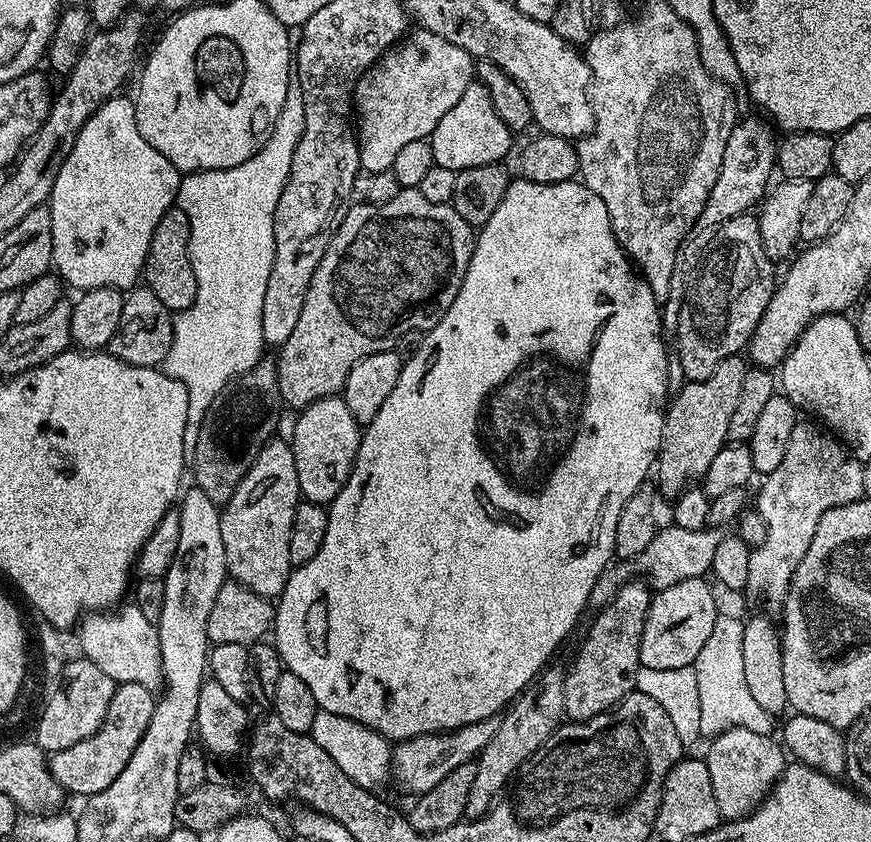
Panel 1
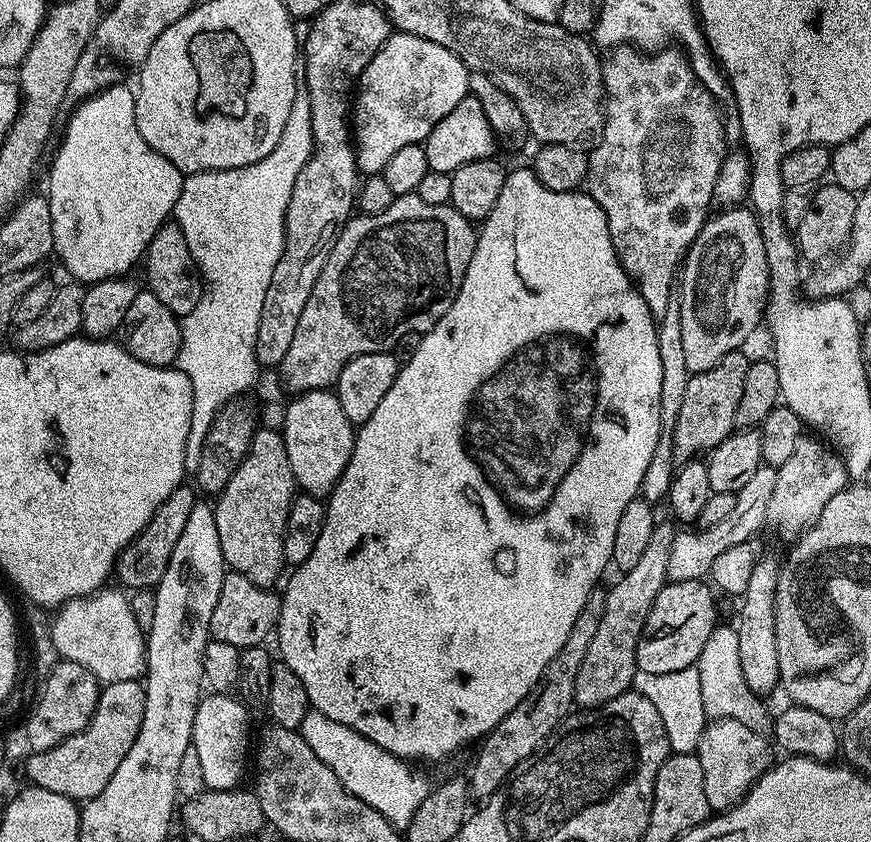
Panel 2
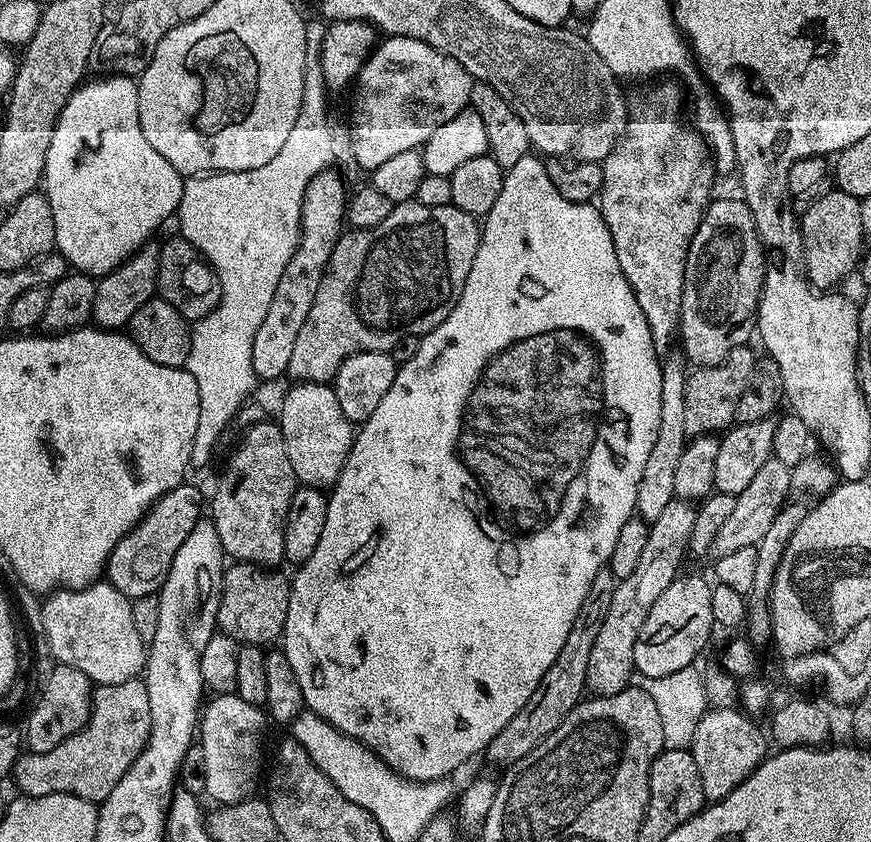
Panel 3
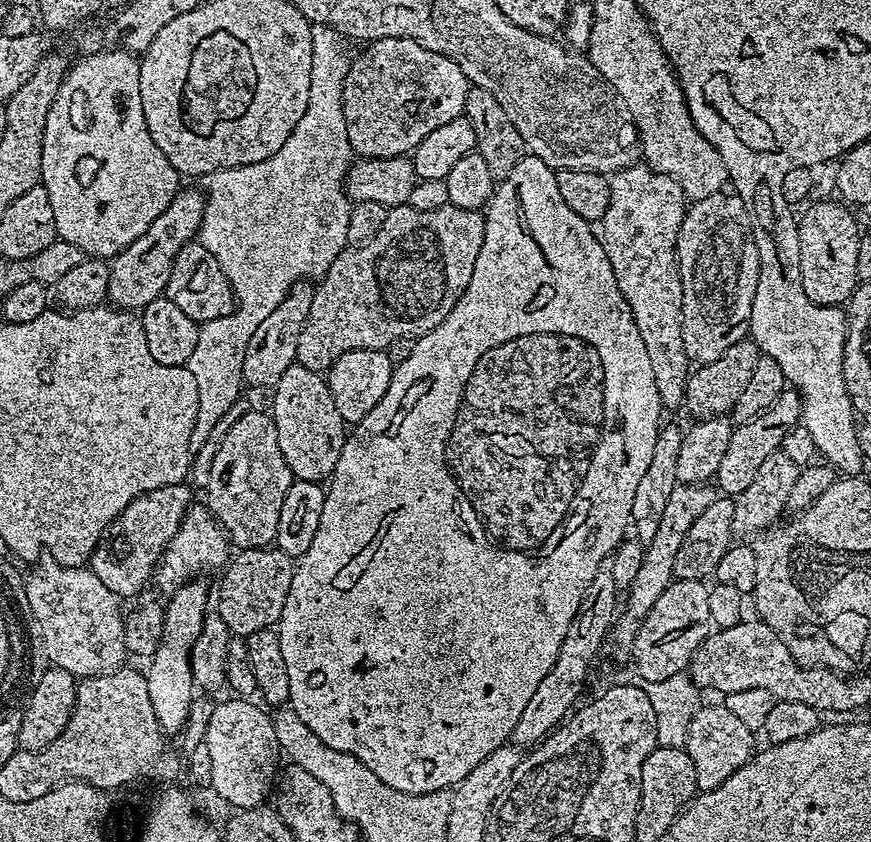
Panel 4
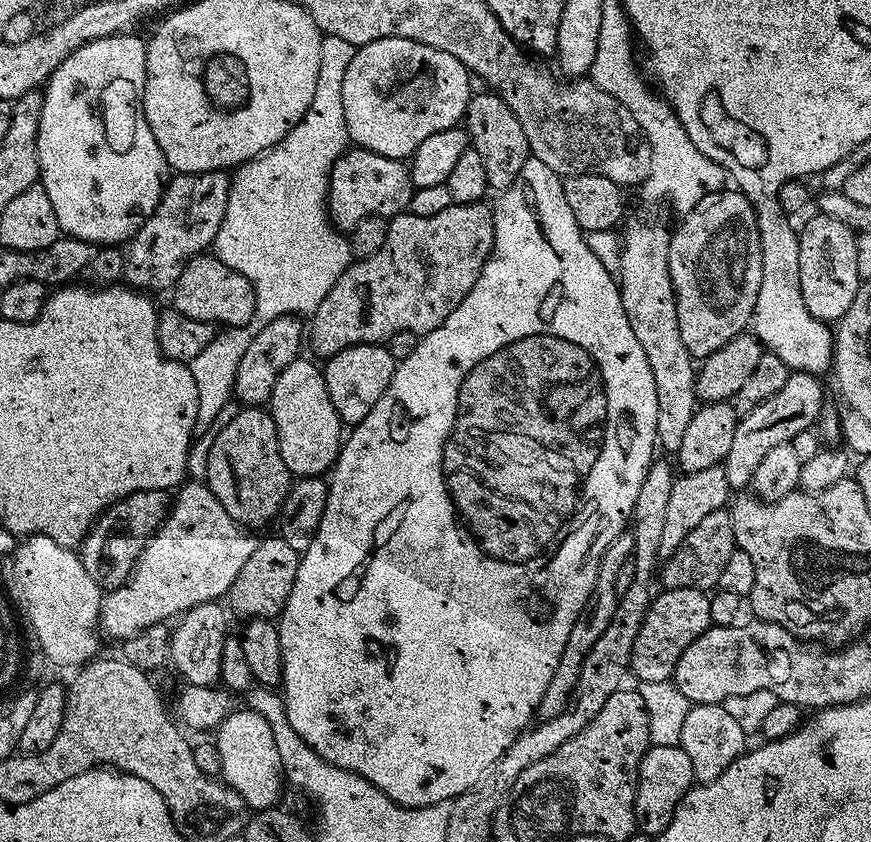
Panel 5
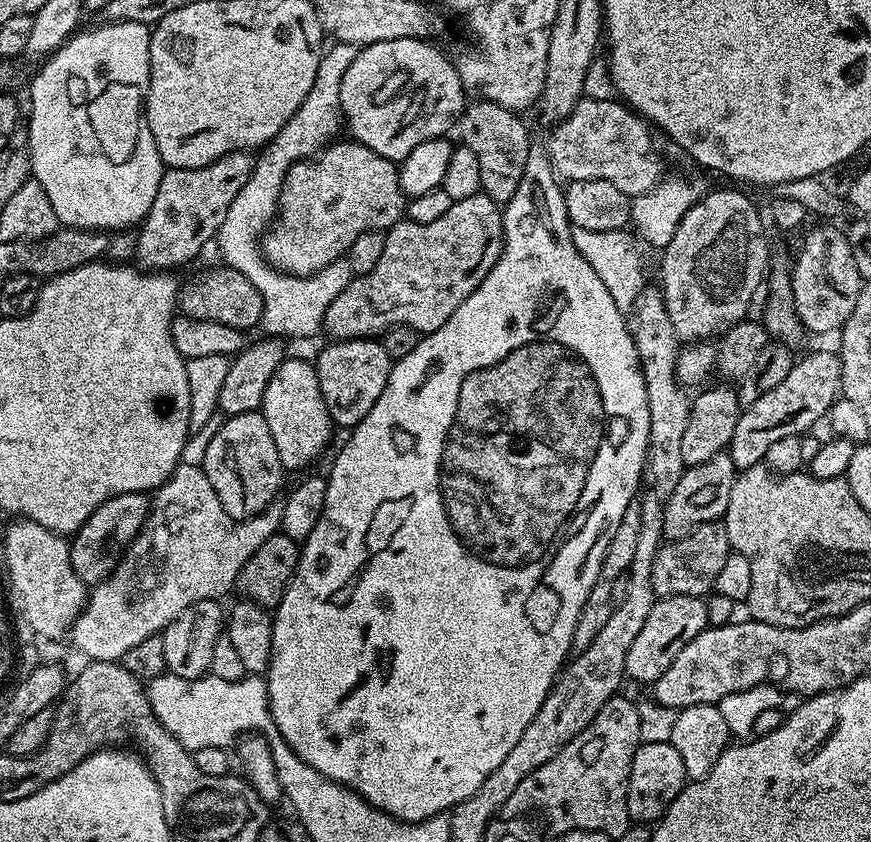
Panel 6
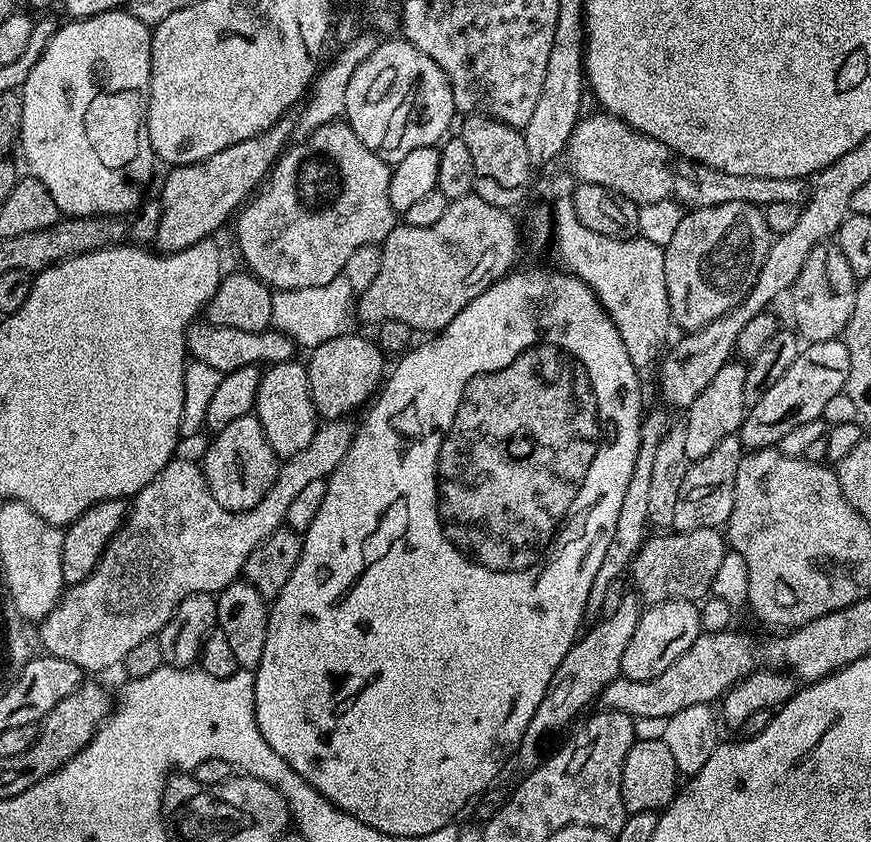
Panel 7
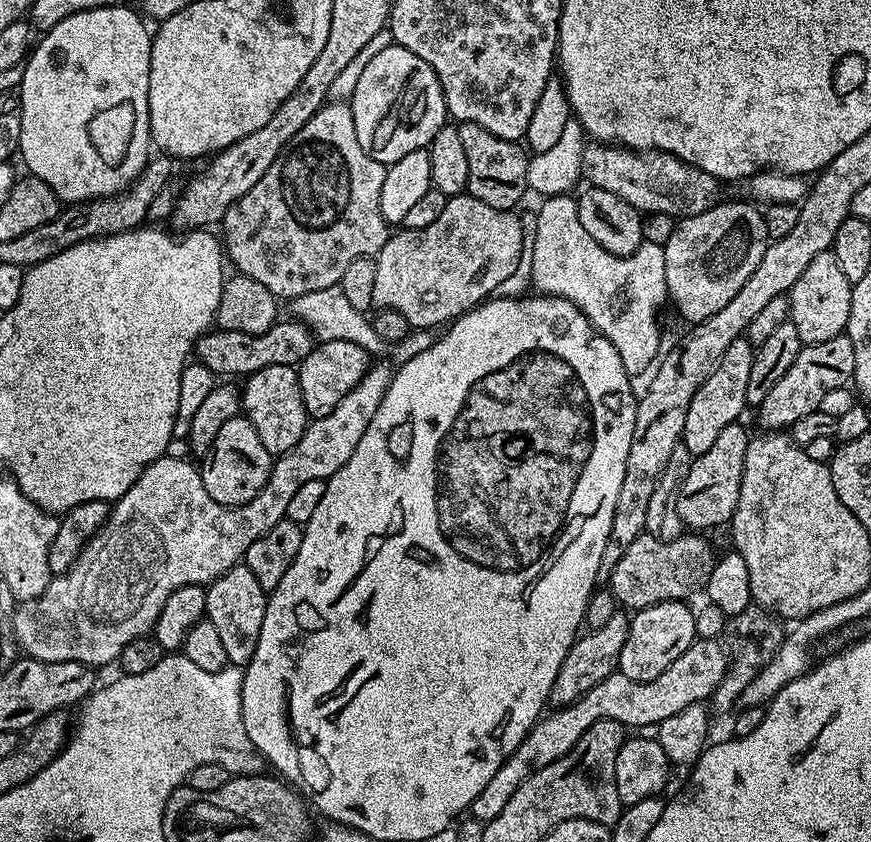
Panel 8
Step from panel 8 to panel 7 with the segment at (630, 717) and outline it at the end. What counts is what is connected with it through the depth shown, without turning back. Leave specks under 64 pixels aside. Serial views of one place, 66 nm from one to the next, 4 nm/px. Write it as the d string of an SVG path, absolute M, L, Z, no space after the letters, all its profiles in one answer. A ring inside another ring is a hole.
M734 631L704 632L692 643L690 650L686 650L686 654L682 654L682 658L678 658L678 662L674 662L674 666L670 666L662 674L658 674L658 678L653 680L617 678L614 682L610 682L610 686L606 686L606 690L600 695L599 703L607 710L618 710L635 719L668 719L668 717L678 714L678 710L686 710L686 706L712 704L719 701L732 685L744 680L751 672L757 671L758 668L755 642L750 637Z

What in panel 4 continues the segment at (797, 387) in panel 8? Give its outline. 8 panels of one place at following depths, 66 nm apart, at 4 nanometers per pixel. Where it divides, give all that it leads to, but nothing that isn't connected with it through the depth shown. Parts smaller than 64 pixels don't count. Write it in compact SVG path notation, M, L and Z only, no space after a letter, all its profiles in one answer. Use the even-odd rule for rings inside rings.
M786 388L782 395L776 400L774 406L768 408L762 415L758 415L753 420L747 420L744 424L737 424L730 434L730 446L726 449L726 454L722 457L722 462L718 466L714 484L725 497L735 498L754 482L756 472L770 454L776 452L785 437L792 428L801 421L801 398L799 391L793 388Z

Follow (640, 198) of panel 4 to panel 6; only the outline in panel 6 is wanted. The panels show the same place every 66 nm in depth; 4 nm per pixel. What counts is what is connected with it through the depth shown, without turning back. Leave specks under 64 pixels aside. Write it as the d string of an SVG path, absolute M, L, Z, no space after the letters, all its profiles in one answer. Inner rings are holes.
M645 287L630 309L630 331L640 359L640 369L646 382L646 398L650 406L650 438L648 439L648 463L646 476L652 479L651 491L660 498L667 498L678 486L686 465L682 462L682 437L686 421L690 419L692 402L685 385L676 378L676 363L682 342L676 336L666 310L661 289Z

